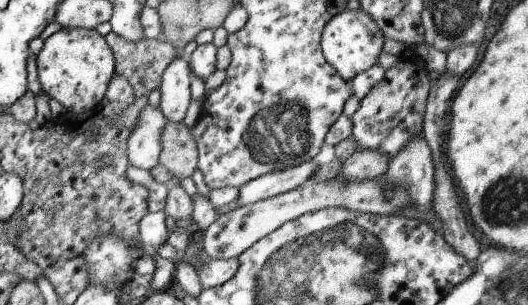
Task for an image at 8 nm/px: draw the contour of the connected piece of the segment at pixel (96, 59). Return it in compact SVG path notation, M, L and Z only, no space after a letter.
M62 27L43 40L36 56L37 81L47 98L54 98L70 113L93 109L102 99L115 70L113 54L94 29Z

